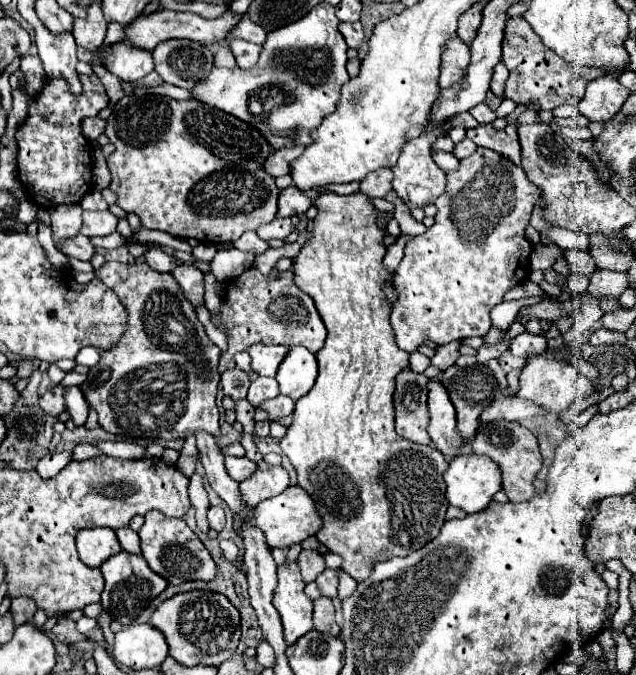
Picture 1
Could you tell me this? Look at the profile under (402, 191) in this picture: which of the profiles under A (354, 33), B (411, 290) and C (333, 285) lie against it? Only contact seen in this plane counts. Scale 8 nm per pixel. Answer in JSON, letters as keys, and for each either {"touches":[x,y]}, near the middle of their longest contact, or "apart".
{"A":"apart","B":{"touches":[444,188]},"C":"apart"}

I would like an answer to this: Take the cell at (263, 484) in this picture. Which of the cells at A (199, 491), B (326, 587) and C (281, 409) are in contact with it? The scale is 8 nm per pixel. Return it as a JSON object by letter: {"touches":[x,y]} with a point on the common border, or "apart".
{"A":"apart","B":"apart","C":"apart"}

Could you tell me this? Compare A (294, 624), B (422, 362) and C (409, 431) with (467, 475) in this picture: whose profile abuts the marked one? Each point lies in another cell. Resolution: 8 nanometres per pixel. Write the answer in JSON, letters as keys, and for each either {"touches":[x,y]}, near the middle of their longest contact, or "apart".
{"A":"apart","B":"apart","C":"apart"}

